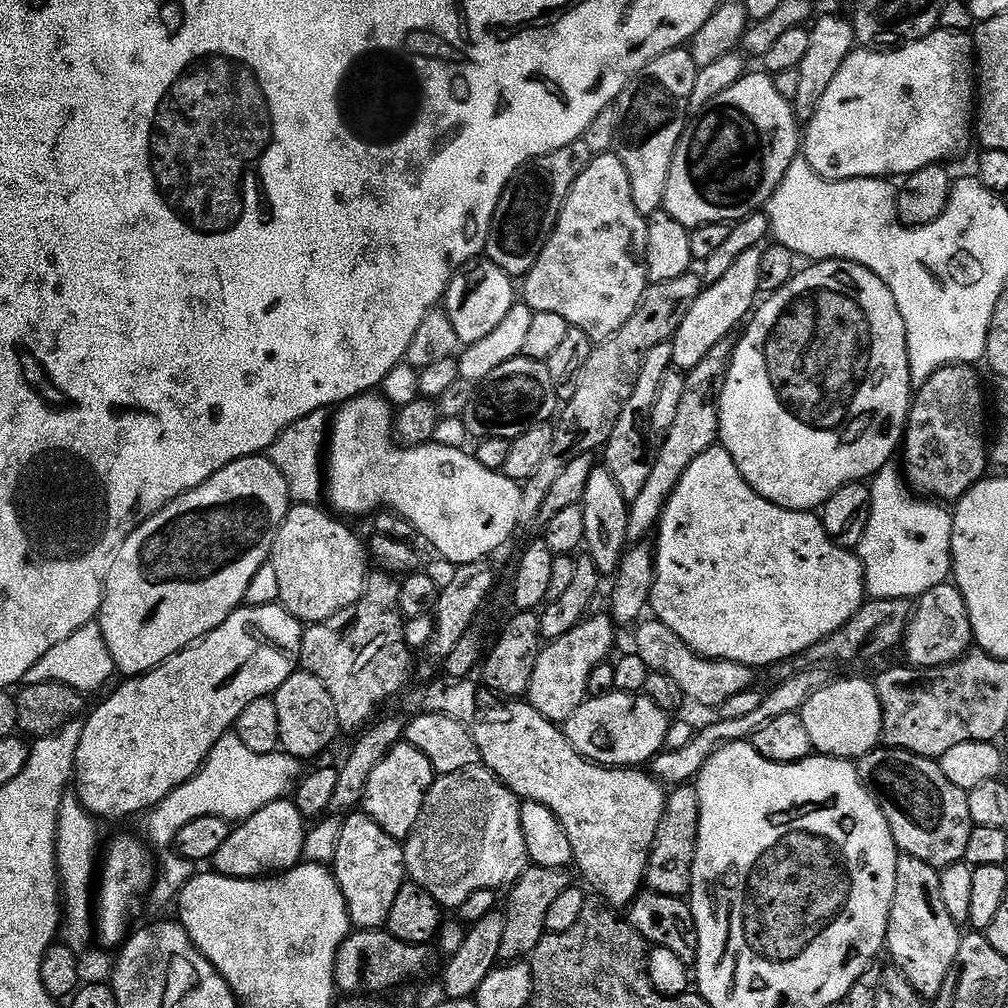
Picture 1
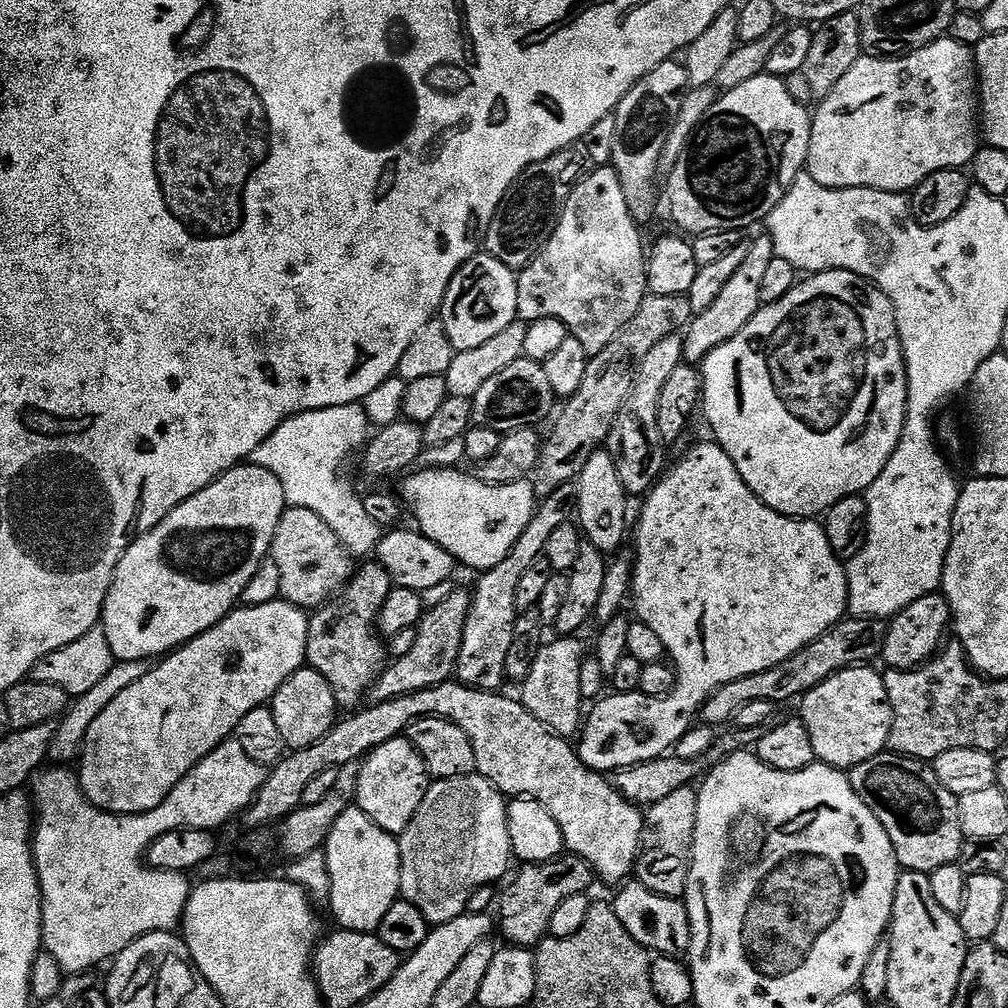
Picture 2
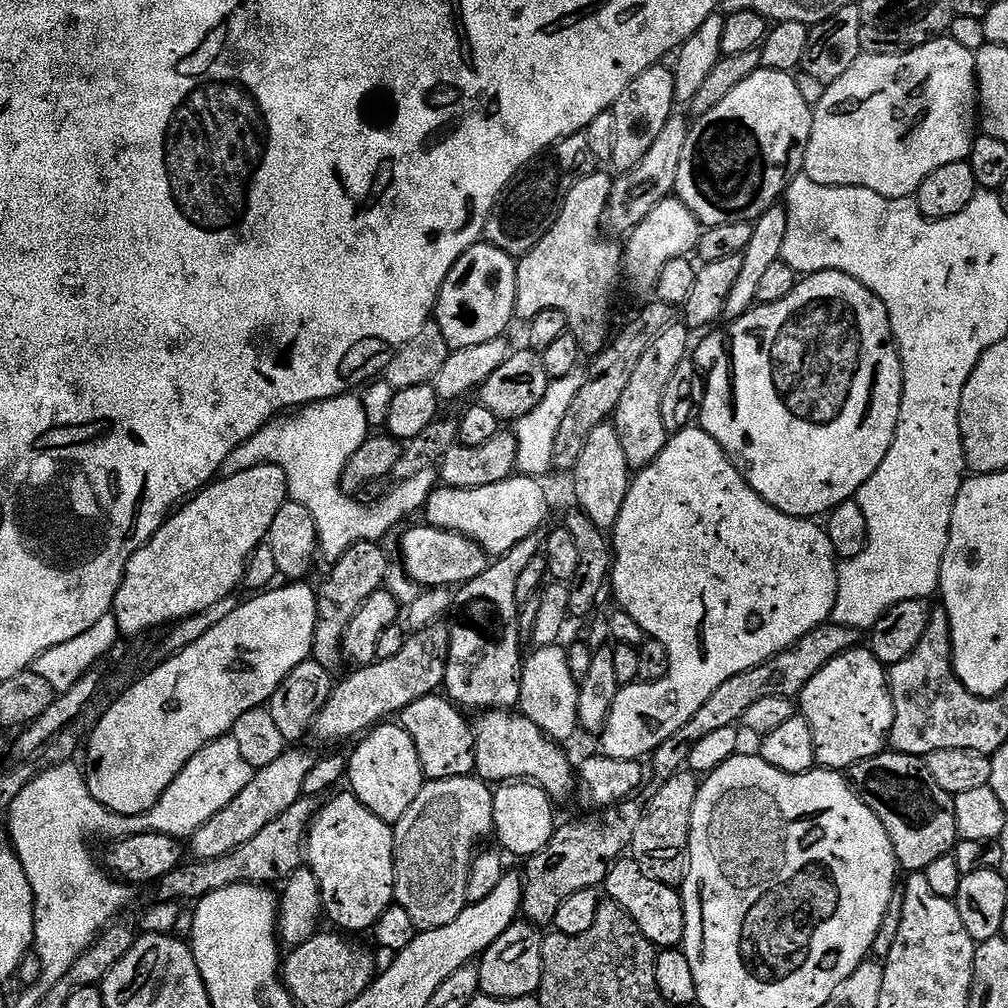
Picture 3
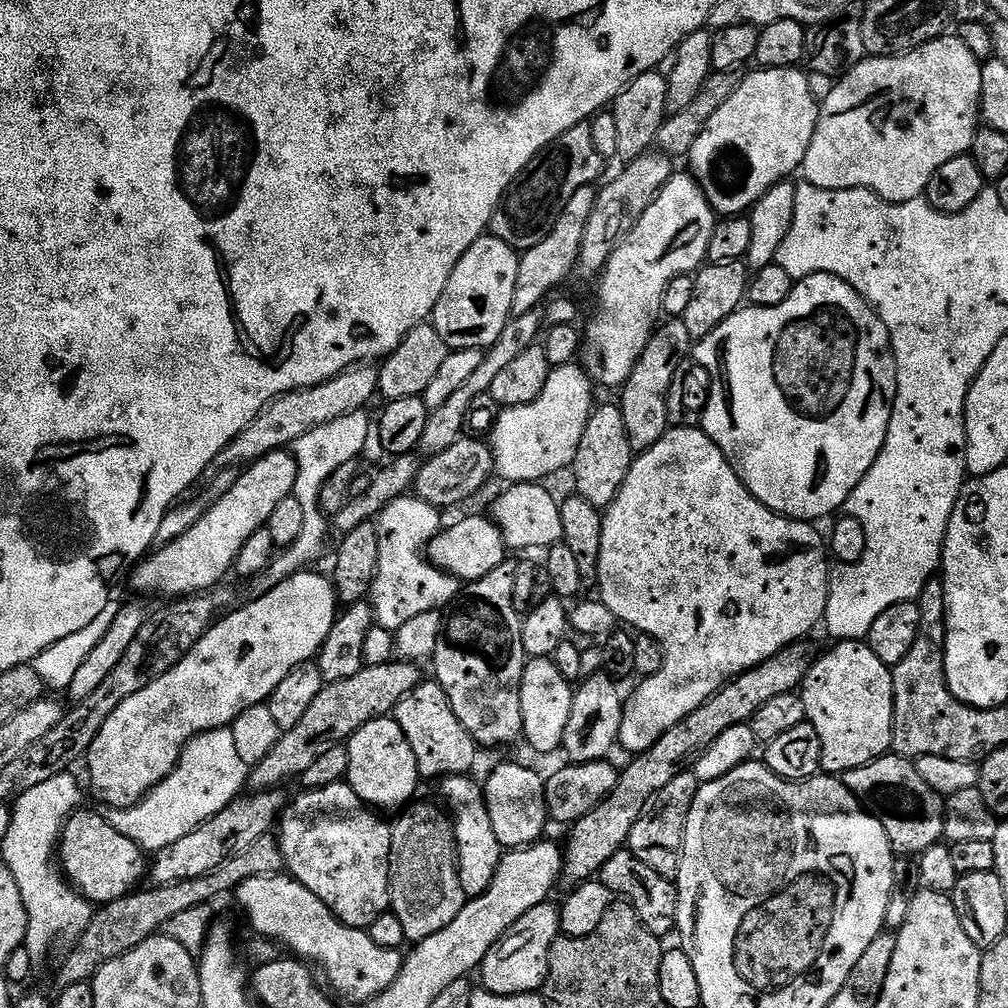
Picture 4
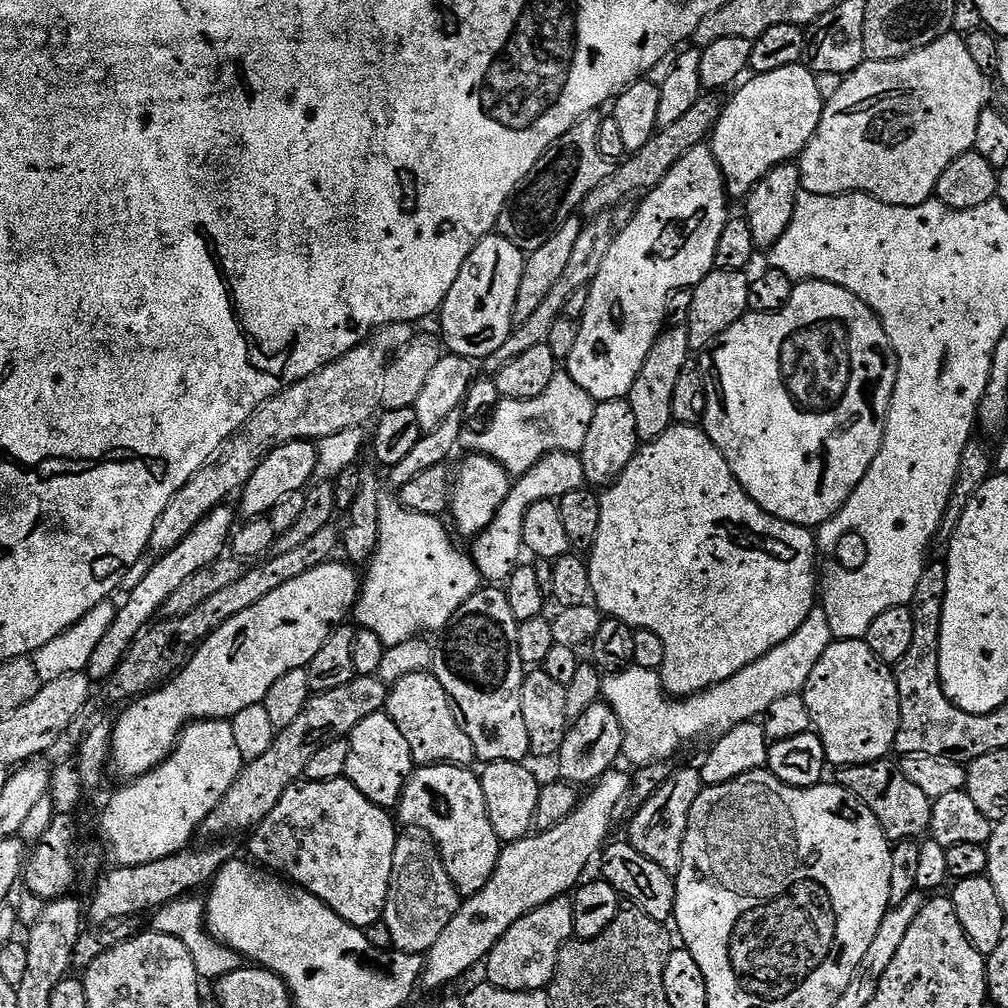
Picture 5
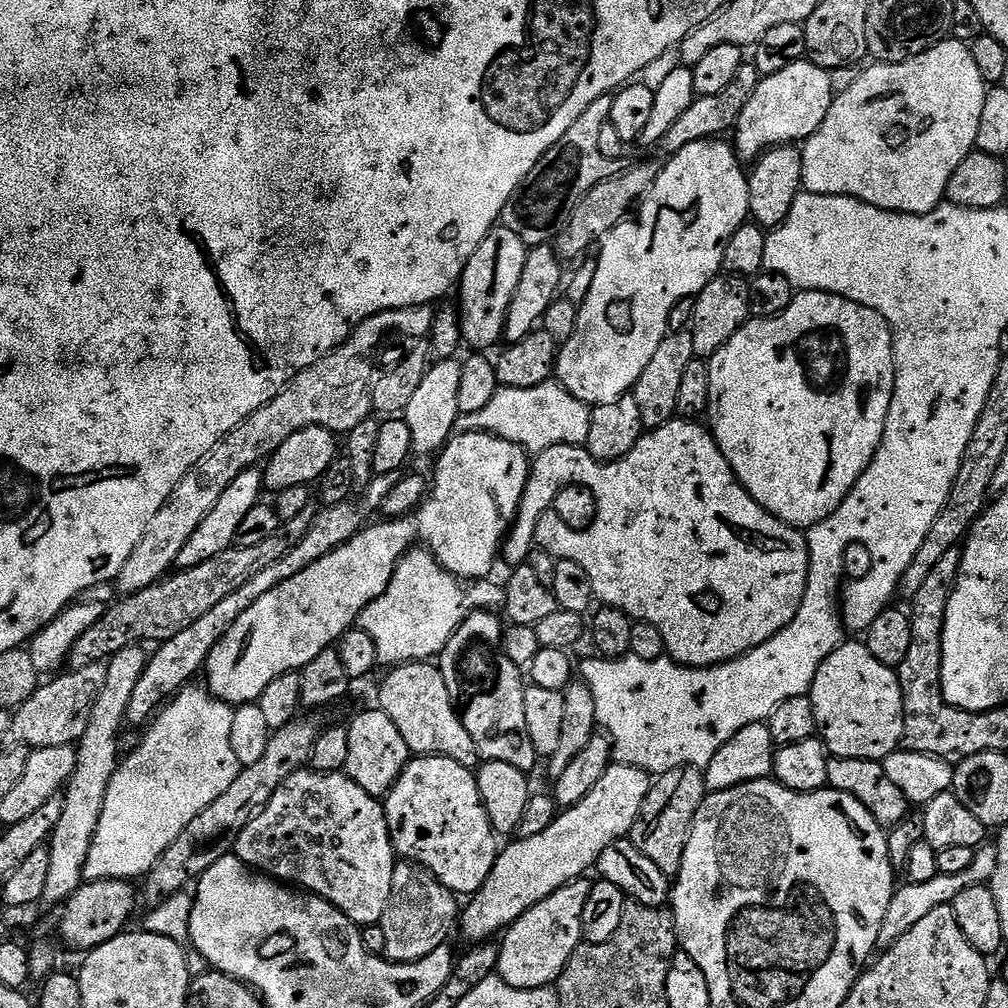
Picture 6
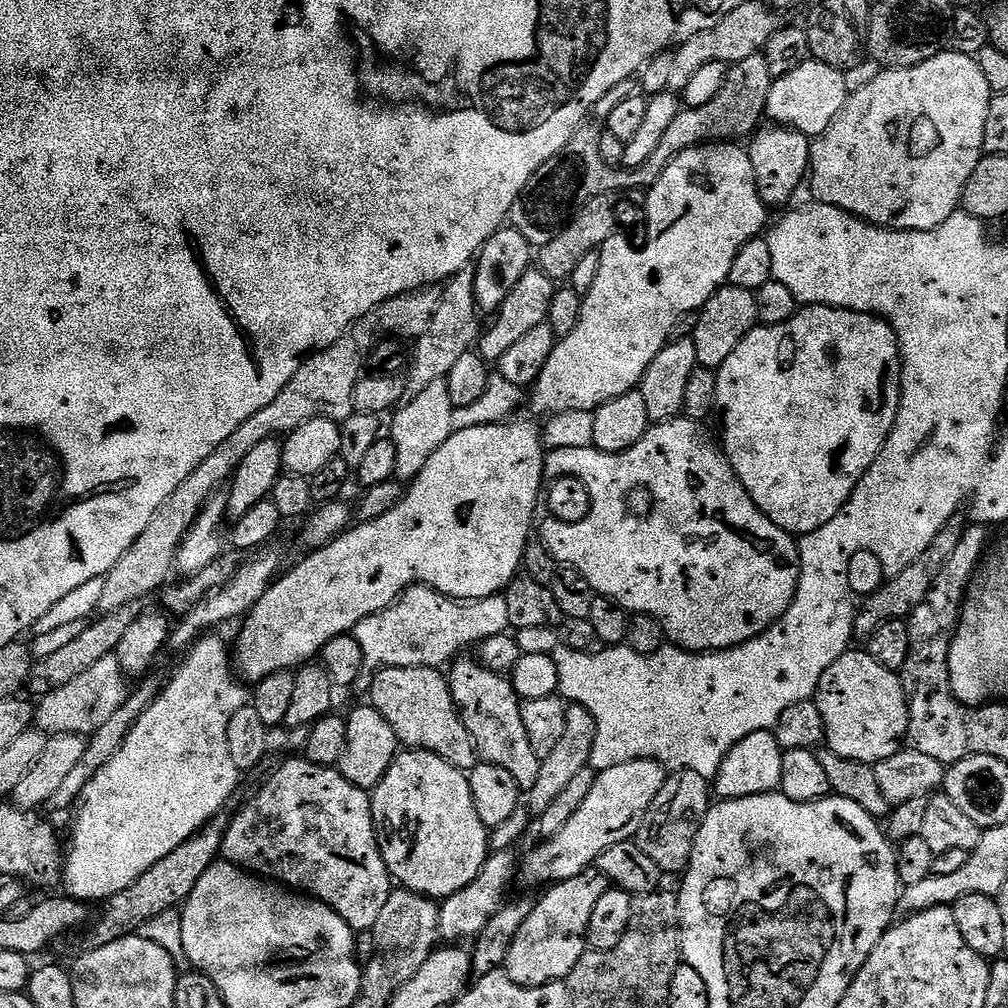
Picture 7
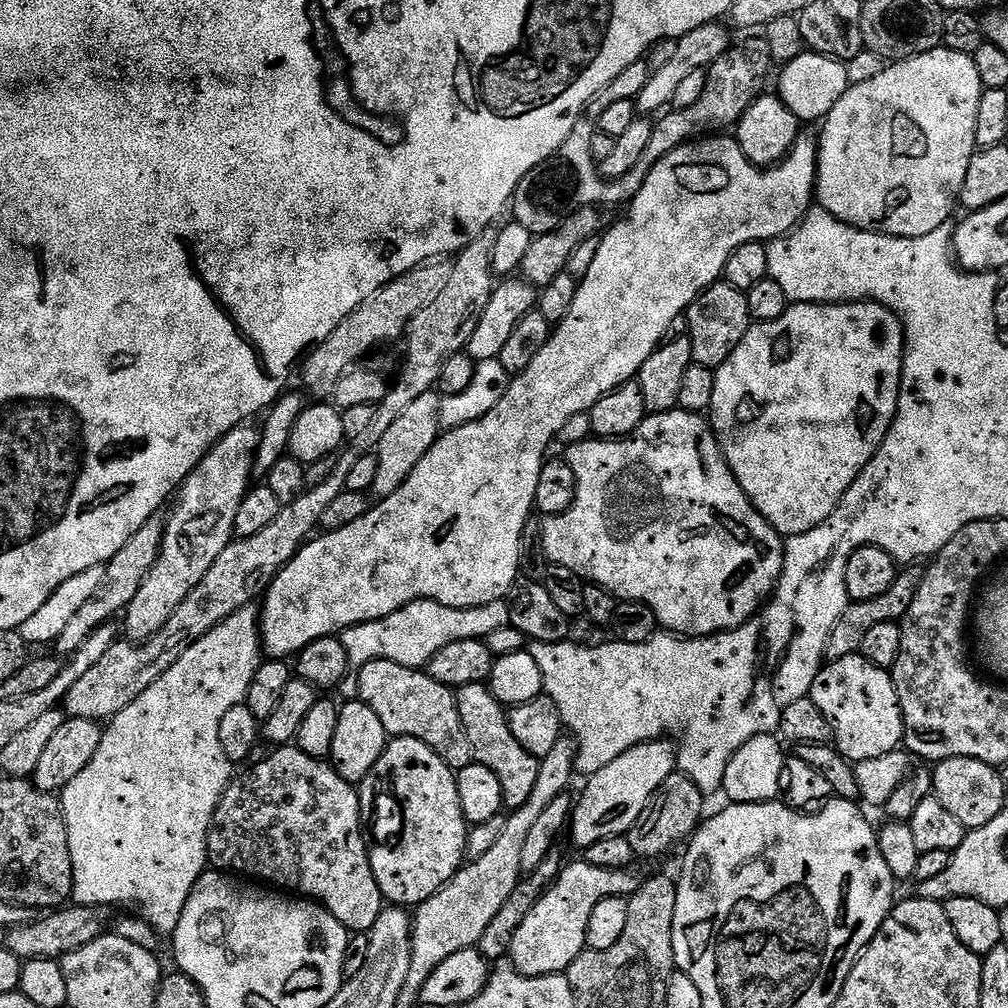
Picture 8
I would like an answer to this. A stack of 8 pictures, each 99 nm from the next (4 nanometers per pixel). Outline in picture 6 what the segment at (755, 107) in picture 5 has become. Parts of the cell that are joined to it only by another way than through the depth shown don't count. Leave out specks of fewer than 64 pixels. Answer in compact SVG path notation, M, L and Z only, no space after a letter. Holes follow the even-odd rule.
M807 58L786 66L786 70L778 70L778 74L763 77L736 123L736 155L741 161L755 162L769 148L809 140L822 126L833 99L829 69L820 68Z

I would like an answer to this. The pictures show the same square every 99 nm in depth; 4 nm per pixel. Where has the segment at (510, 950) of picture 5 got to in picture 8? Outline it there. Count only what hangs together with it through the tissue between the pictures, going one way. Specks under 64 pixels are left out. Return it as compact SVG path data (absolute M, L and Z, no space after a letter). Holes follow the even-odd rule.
M583 862L569 863L560 872L560 877L552 883L548 893L530 910L530 915L518 926L518 934L514 934L514 946L510 953L512 965L523 976L558 976L567 973L568 967L586 951L586 925L590 923L590 914L594 906L602 902L602 898L623 896L630 898L640 889L641 877L635 876L635 871L622 868L603 868L590 866Z

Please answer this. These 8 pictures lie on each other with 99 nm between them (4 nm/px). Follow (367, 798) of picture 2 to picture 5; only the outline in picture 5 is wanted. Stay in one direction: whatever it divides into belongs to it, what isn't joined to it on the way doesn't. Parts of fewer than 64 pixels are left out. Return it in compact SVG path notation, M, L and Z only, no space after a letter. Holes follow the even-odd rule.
M387 711L375 712L370 714L370 718L358 722L351 736L347 737L347 742L350 746L350 758L346 758L344 776L351 784L358 786L358 790L362 790L362 794L366 794L370 802L380 808L395 809L414 771L410 745L406 738L402 738L402 730L394 726Z

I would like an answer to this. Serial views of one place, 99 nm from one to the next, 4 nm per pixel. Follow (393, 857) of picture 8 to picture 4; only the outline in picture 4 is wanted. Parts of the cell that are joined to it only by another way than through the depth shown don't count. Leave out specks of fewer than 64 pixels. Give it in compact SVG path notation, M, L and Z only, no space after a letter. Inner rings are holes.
M471 775L446 776L438 784L441 794L444 795L443 803L456 828L456 857L460 859L460 881L465 897L468 898L482 895L490 882L494 882L494 874L505 854L505 849L500 847L494 834L494 826L490 822L490 814L484 801L484 789L472 779Z

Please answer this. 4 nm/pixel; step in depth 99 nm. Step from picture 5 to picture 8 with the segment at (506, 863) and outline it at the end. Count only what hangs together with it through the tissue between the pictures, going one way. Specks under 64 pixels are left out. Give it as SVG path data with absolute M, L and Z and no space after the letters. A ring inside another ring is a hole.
M661 738L626 750L610 766L602 766L594 775L587 777L584 793L575 801L570 817L572 840L580 850L602 842L602 838L623 836L638 822L648 800L677 771L677 745L671 739Z

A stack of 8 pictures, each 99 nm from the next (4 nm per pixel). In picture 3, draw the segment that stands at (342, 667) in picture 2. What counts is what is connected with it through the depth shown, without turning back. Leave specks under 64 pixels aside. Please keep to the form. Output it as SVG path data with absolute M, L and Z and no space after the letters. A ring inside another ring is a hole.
M363 541L346 550L340 560L331 565L332 573L324 585L319 585L316 598L316 629L312 643L311 659L317 660L322 667L336 670L342 664L344 647L344 631L350 626L350 618L358 614L362 602L370 598L370 594L381 591L385 587L390 571L388 556L379 543Z

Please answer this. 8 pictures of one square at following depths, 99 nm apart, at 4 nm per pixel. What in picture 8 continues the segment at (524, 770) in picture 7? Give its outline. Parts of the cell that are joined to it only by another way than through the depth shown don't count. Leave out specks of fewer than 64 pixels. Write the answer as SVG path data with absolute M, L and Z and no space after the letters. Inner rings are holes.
M487 683L471 684L455 689L458 714L462 718L462 726L466 730L466 738L470 738L472 755L475 763L490 766L494 774L498 774L498 782L502 782L502 798L505 809L521 808L534 791L534 782L538 782L540 762L530 755L522 746L518 746L518 738L510 734L510 722L505 705L494 698L491 687Z

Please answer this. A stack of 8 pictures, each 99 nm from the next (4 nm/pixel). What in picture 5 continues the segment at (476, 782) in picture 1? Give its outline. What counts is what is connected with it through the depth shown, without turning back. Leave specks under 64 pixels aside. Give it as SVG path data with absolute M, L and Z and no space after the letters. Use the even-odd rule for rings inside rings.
M408 830L397 835L394 846L394 866L390 870L390 886L382 917L390 926L392 948L398 952L426 954L438 942L442 930L450 926L450 918L458 914L462 903L460 891L454 886L442 862L436 843L427 835Z

